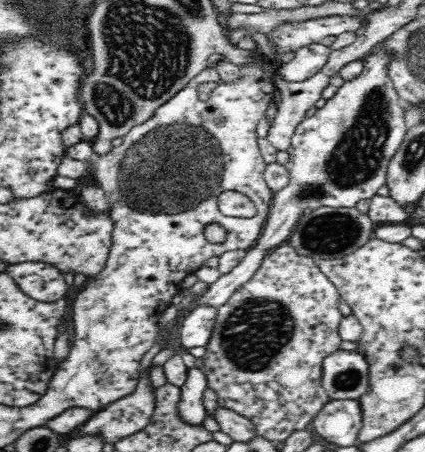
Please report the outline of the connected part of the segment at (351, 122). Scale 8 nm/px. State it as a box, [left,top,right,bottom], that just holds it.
[192,48,408,306]

